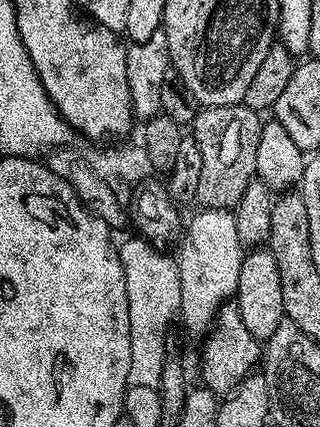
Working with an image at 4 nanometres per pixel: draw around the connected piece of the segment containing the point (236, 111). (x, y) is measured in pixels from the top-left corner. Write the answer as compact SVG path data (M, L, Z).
M242 102L204 106L191 121L196 152L200 155L200 177L196 180L196 200L201 209L235 209L246 186L256 176L256 155L262 123L261 113Z

